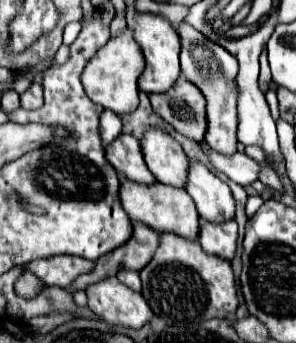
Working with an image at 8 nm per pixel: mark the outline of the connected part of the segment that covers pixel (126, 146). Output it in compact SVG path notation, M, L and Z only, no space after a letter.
M131 135L117 137L105 149L105 157L117 169L117 173L123 175L125 179L135 181L135 183L143 183L143 185L155 183L155 177L147 169L143 153L141 153L141 145L135 137L131 137Z

